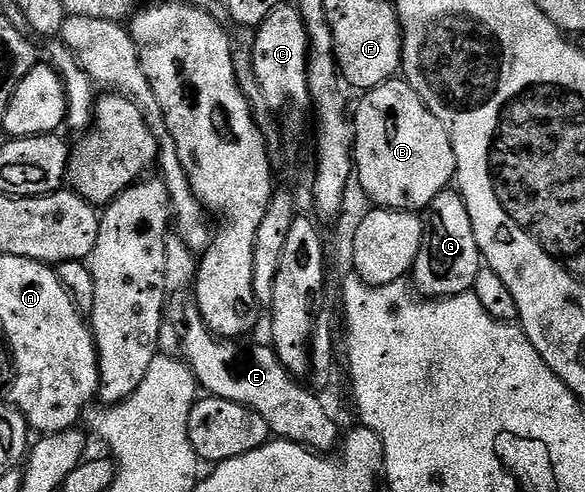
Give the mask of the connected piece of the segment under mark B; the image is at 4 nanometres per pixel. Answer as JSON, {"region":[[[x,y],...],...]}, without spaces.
{"region":[[[396,77],[375,87],[362,96],[359,108],[354,108],[355,124],[354,174],[357,183],[372,199],[372,204],[393,211],[422,212],[437,197],[437,193],[448,190],[455,179],[455,154],[449,133],[437,117],[421,101],[411,86],[402,78]]]}

